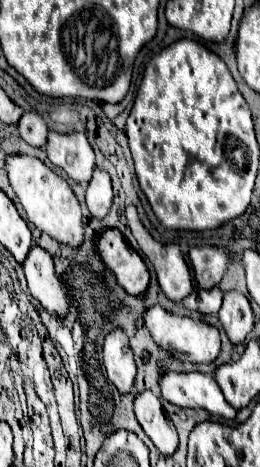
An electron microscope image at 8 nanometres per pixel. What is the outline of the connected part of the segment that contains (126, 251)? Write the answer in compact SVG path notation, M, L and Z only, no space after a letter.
M107 228L103 230L103 234L95 236L95 248L99 248L99 258L103 260L103 266L107 266L109 272L115 274L117 282L123 286L123 290L127 294L141 294L147 284L149 284L149 272L145 262L141 260L141 256L131 248L131 244L127 242L127 238L117 230L117 228Z

